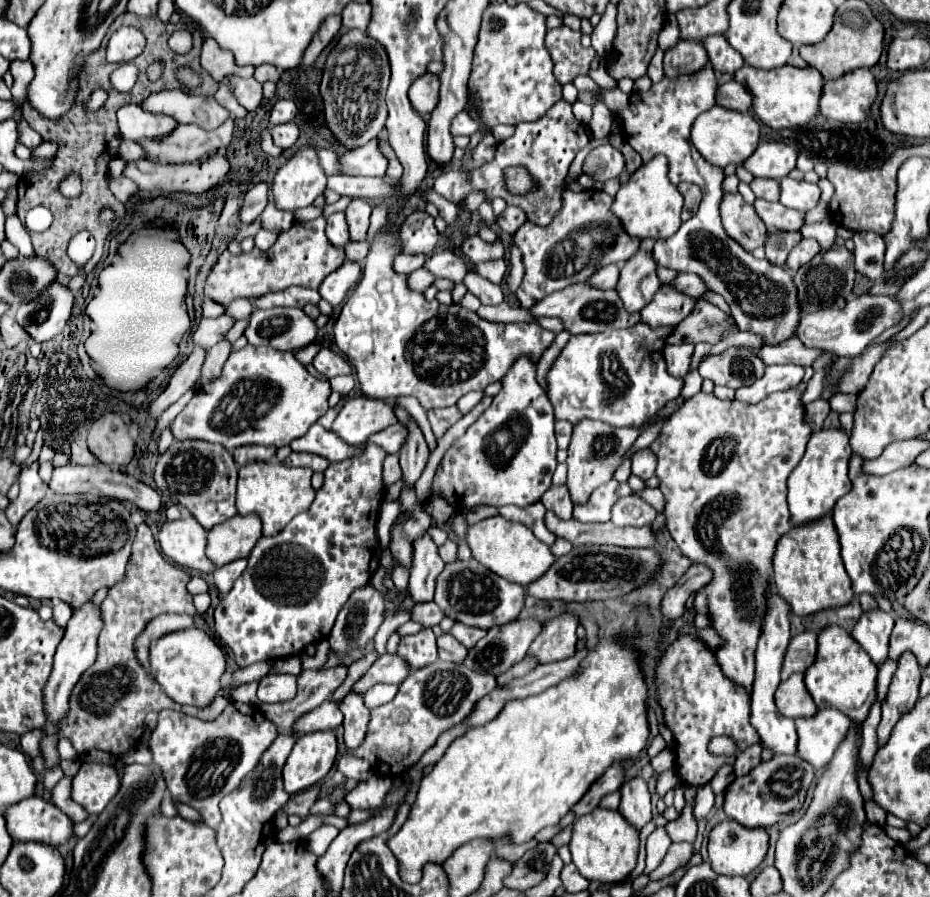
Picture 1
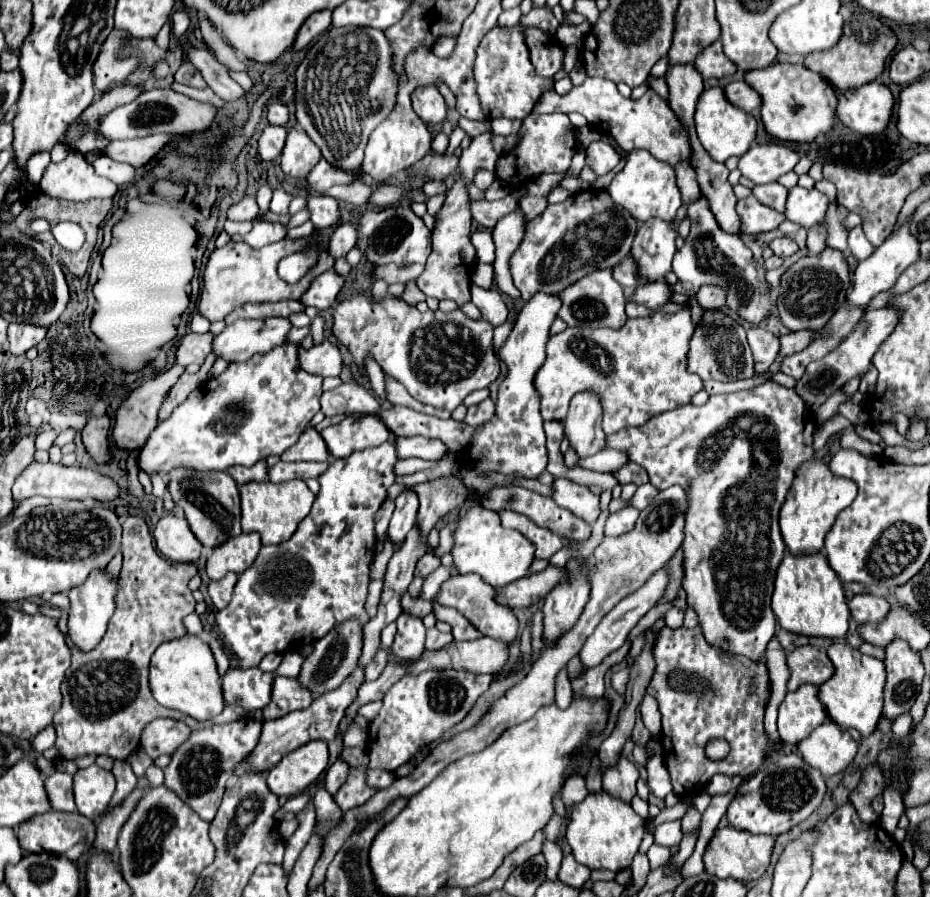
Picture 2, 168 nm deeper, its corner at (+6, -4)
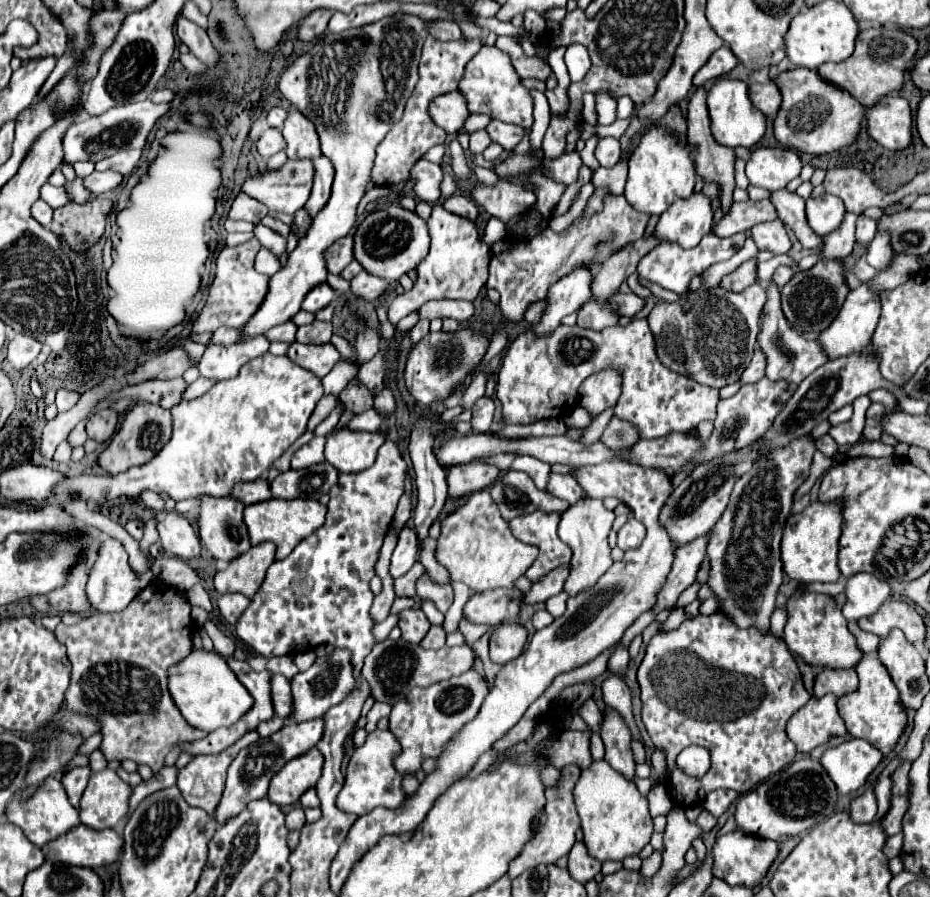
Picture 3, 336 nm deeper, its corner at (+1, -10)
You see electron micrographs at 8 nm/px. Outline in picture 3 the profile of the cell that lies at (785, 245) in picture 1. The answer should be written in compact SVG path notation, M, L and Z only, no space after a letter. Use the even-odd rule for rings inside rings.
M779 265L779 267L775 269L775 273L773 273L773 281L775 281L779 287L783 287L791 277L793 277L793 269L791 269L791 267L783 267L783 265Z

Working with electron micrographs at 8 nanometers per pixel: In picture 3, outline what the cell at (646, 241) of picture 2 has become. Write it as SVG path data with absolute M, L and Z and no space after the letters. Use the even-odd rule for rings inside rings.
M703 193L689 199L677 199L655 225L655 237L659 243L677 243L683 249L695 247L705 233L711 231L713 211L709 197Z

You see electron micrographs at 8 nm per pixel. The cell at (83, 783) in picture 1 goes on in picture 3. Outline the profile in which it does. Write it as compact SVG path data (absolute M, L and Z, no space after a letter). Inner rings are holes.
M113 769L93 773L81 797L81 823L95 831L113 829L127 815L129 795L131 787Z

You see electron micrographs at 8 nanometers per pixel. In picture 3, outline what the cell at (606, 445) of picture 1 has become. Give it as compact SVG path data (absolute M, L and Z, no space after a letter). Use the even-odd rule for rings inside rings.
M613 369L599 371L583 381L579 389L579 407L587 409L591 417L601 415L617 403L621 395L621 375Z

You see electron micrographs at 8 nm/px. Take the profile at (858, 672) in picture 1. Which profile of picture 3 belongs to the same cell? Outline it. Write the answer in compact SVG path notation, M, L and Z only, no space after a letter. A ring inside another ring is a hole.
M863 655L861 661L855 665L855 671L859 677L859 687L837 701L839 715L845 721L845 727L851 737L865 739L871 745L875 745L883 755L887 755L895 747L907 723L905 709L899 703L897 687L893 685L885 665L881 665L877 655Z

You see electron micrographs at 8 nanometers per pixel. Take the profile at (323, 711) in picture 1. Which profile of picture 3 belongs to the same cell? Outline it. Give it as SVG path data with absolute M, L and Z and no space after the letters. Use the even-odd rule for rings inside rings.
M317 717L313 721L285 721L285 725L273 733L271 737L263 737L257 741L257 745L249 745L247 749L243 749L237 759L231 763L229 771L227 771L227 787L225 793L221 797L219 807L215 809L215 819L217 823L225 823L229 817L237 815L249 801L253 799L261 799L267 795L269 789L269 781L271 777L293 757L307 753L309 749L313 749L317 745L317 741L321 739L321 733L325 729L325 721L323 717Z

